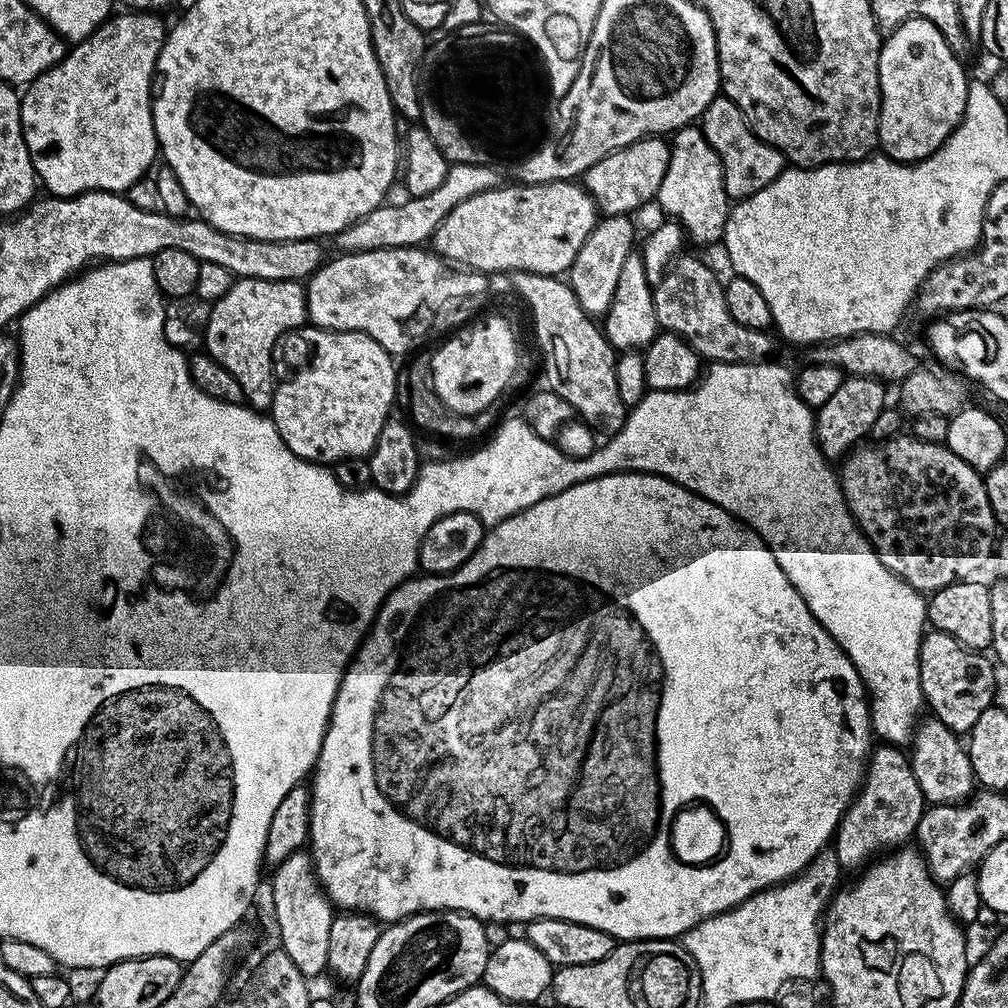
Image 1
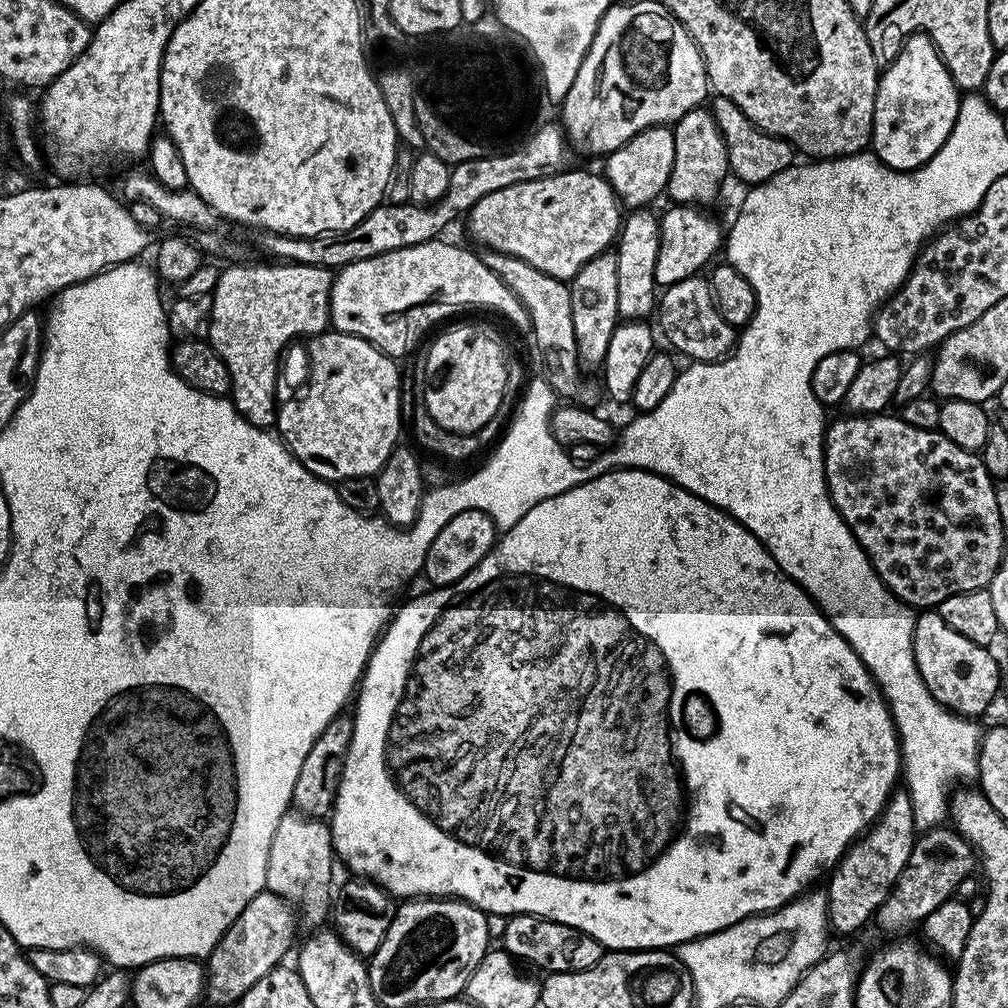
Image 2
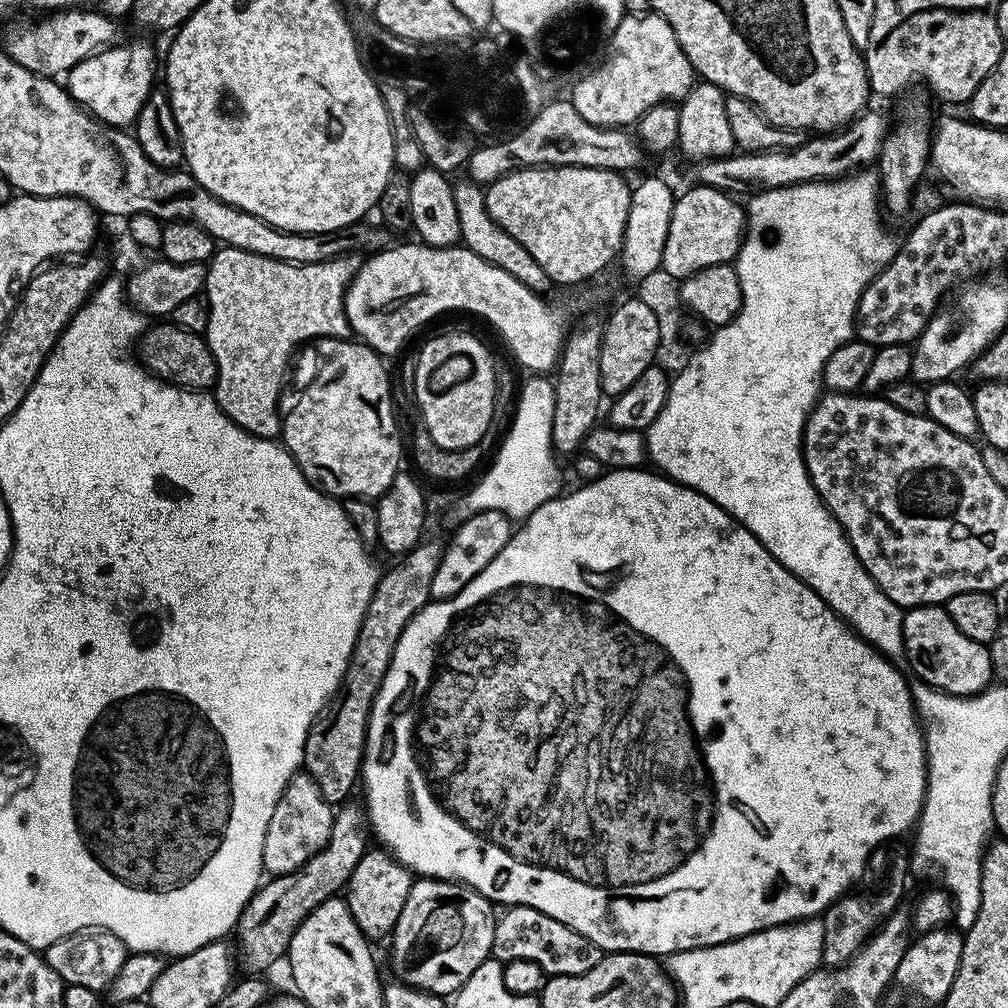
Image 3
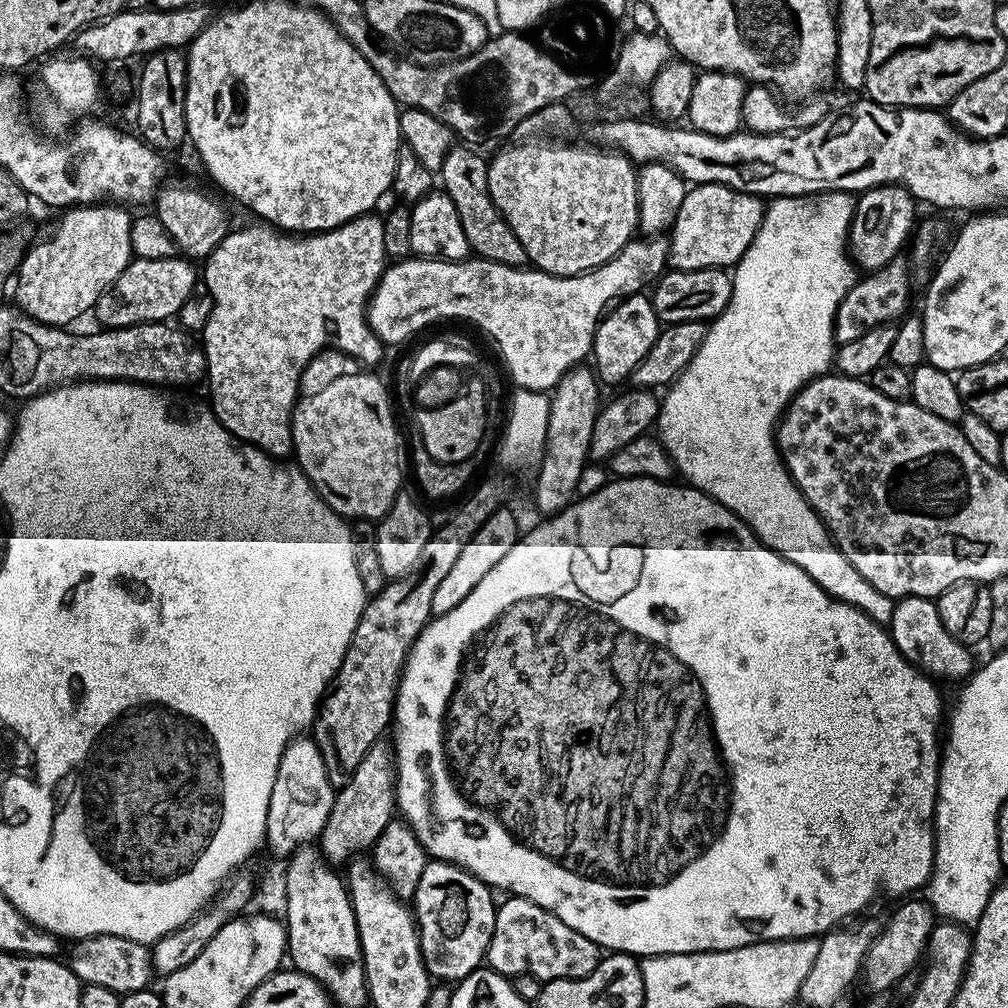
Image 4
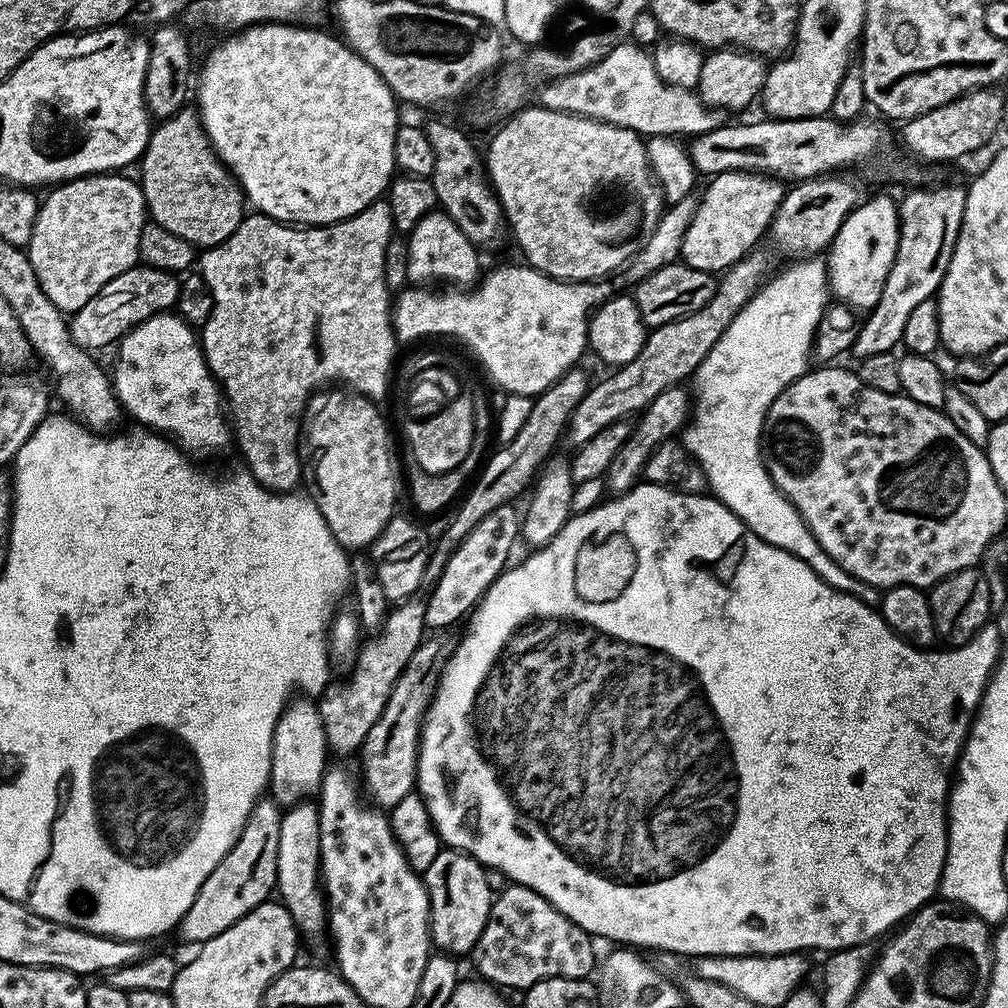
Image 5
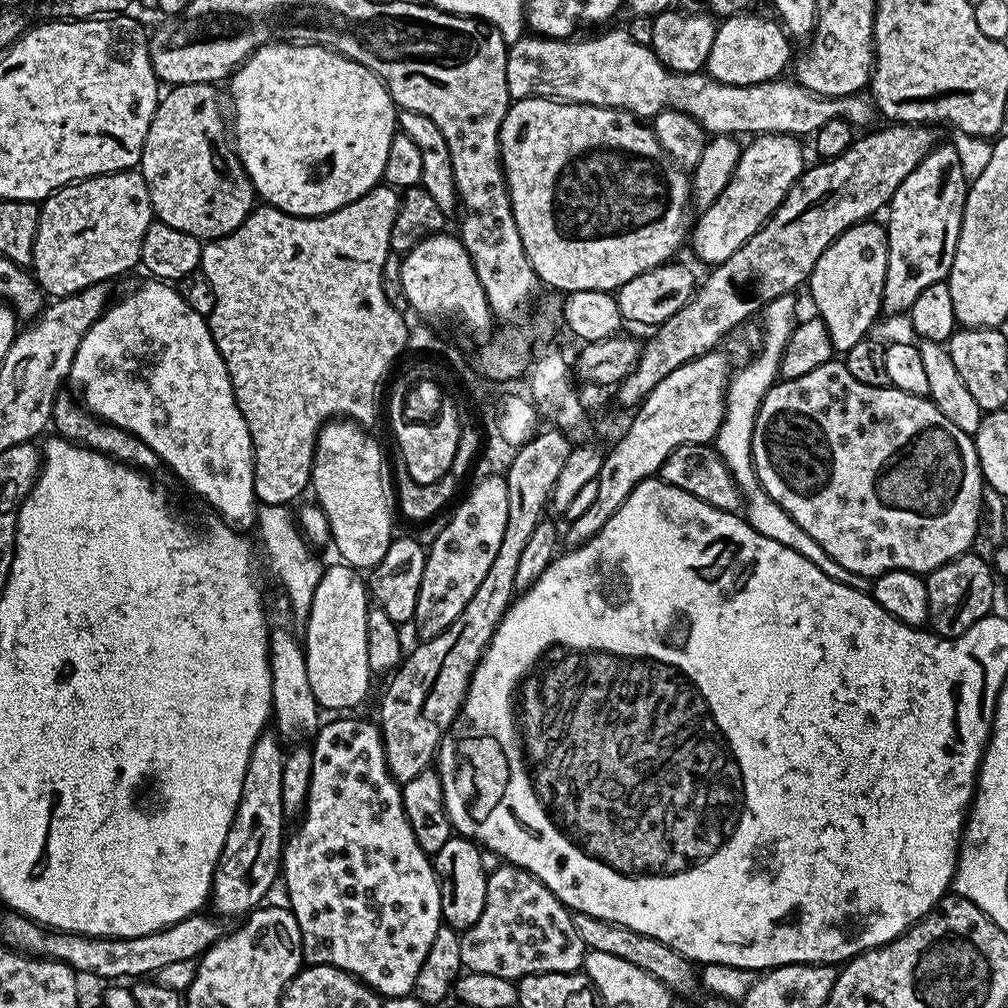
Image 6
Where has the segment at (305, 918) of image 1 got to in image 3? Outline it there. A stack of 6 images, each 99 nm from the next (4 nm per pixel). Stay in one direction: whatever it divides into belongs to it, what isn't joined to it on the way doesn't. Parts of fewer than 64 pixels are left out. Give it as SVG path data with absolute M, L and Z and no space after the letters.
M293 776L282 798L278 798L274 814L270 814L270 826L266 826L266 838L262 842L264 872L273 877L285 876L301 868L311 856L317 856L330 838L333 815L333 805L328 804L326 798L322 798L311 776Z

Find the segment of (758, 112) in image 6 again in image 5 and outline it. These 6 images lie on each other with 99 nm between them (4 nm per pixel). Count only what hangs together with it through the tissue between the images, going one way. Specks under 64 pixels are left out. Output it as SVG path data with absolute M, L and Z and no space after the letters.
M625 42L580 72L555 77L543 85L539 103L550 110L569 112L575 116L588 116L629 128L641 137L675 136L691 138L701 136L720 127L722 117L715 107L700 99L691 88L670 86L658 78L651 55L638 44Z

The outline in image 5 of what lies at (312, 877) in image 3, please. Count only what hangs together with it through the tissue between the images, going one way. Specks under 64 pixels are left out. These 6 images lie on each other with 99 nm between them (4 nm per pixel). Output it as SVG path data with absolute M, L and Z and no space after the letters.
M448 634L429 635L418 646L418 650L414 650L410 662L406 662L406 670L402 670L398 682L394 682L394 690L390 690L390 698L386 698L386 710L382 710L382 718L378 718L370 734L366 734L362 749L362 788L367 799L381 810L398 806L398 802L402 802L402 798L406 798L416 788L416 767L424 716L432 703L432 695L436 693L436 685L440 682L440 673L448 663L453 647L454 640Z

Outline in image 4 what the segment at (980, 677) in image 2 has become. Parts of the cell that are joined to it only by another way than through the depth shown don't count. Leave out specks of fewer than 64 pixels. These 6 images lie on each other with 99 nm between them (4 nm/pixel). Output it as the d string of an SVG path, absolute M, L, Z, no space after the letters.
M902 596L892 605L892 622L890 635L898 646L898 650L925 676L937 681L960 680L972 675L973 649L967 644L958 642L958 638L951 636L942 626L942 618L938 618L935 599L926 596Z

